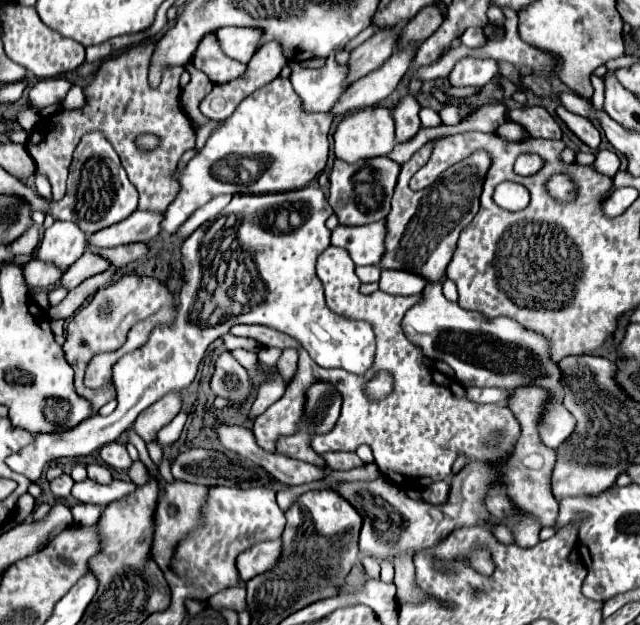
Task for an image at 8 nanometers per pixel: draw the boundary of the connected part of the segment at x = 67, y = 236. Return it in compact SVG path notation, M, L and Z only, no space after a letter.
M54 222L46 228L38 246L38 258L54 262L58 268L68 270L86 250L86 234L74 222Z

